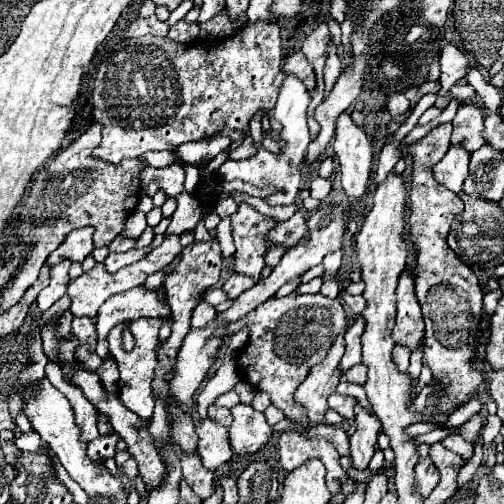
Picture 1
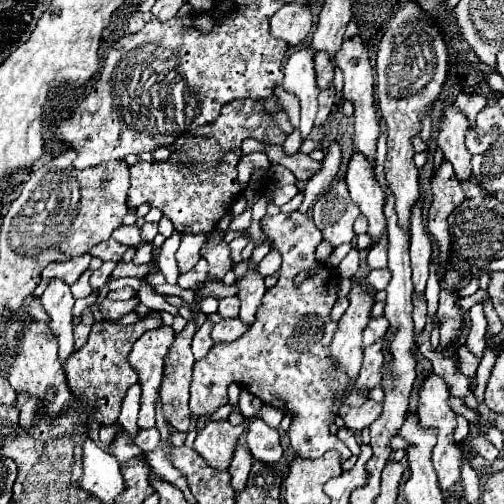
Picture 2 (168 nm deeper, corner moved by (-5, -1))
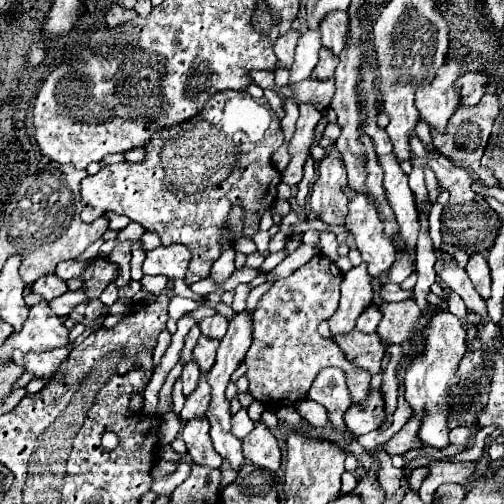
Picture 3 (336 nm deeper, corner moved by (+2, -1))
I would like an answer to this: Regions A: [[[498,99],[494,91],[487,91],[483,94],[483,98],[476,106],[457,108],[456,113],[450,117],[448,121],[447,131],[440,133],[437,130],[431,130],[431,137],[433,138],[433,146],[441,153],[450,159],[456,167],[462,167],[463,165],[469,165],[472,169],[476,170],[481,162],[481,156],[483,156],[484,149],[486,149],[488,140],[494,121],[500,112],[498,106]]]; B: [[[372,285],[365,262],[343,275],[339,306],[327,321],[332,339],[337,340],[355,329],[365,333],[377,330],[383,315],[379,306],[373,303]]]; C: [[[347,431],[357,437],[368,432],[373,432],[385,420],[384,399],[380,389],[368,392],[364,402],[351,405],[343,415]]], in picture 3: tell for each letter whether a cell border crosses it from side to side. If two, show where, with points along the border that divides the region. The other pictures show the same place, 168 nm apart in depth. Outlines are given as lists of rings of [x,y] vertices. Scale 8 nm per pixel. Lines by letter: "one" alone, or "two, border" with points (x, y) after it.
A: one
B: two, border (373, 303), (356, 319), (355, 328)
C: one

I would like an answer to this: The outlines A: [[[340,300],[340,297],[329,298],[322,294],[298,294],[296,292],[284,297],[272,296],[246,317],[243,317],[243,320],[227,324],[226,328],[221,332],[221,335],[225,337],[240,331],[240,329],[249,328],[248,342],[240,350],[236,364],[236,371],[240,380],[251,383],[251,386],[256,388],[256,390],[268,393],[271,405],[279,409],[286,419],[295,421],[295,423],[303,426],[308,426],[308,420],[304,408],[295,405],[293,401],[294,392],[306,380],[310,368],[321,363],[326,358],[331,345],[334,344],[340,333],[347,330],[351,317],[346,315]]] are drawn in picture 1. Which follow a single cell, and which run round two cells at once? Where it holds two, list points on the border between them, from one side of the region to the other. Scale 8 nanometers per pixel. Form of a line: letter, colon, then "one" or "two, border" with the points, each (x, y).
A: one

